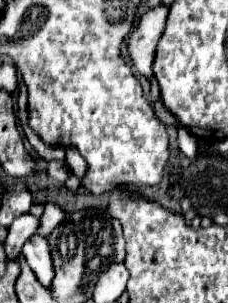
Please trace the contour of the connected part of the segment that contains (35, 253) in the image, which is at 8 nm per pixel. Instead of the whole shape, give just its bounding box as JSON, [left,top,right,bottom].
[23,236,53,286]

